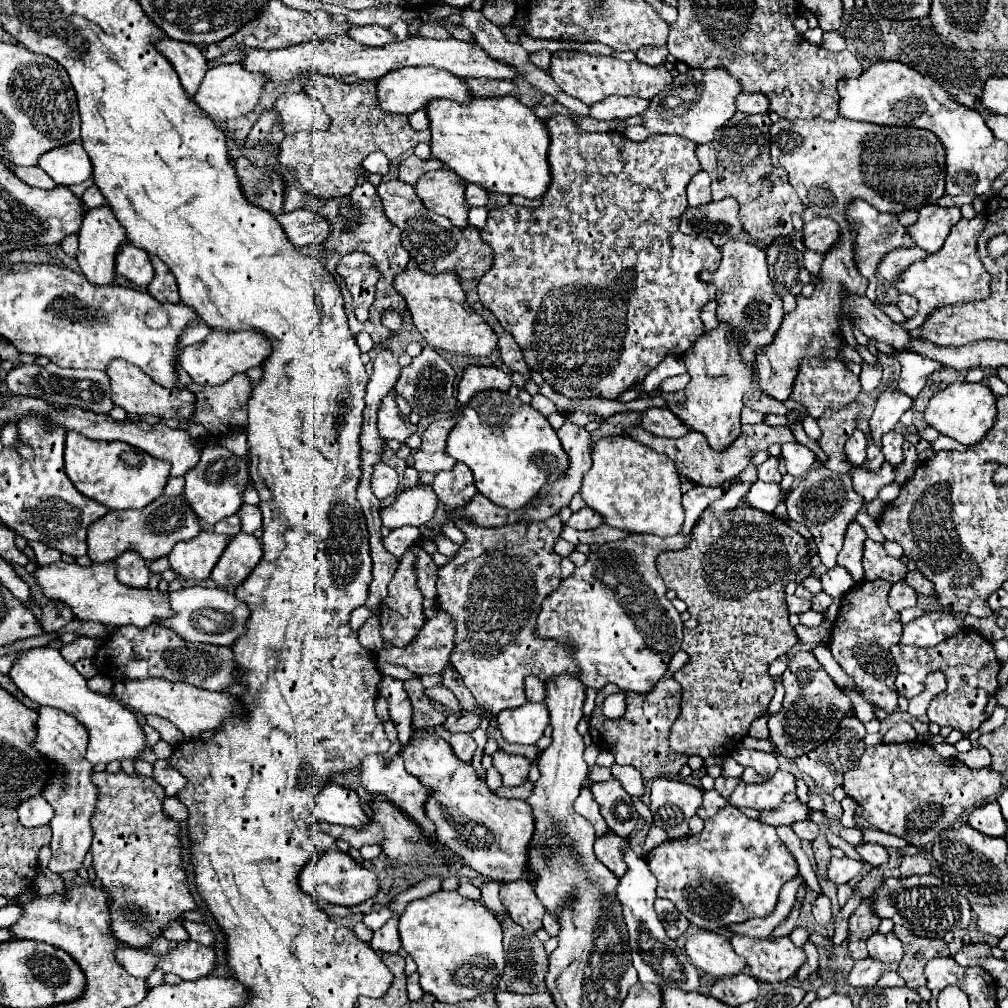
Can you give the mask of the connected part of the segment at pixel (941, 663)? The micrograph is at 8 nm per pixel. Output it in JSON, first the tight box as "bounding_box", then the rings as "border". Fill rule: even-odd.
{"bounding_box":[890,630,1000,736],"border":[[[964,630],[958,636],[952,636],[932,648],[916,648],[916,646],[902,646],[896,644],[890,648],[890,654],[896,662],[898,676],[896,676],[896,692],[904,698],[914,698],[924,690],[924,678],[940,670],[946,676],[946,690],[936,694],[928,706],[928,718],[930,722],[936,722],[938,726],[950,726],[954,730],[960,730],[964,736],[978,730],[982,722],[988,720],[986,716],[986,704],[990,694],[996,690],[998,682],[998,670],[1000,662],[996,660],[994,648],[990,642],[986,642],[976,632]]]}

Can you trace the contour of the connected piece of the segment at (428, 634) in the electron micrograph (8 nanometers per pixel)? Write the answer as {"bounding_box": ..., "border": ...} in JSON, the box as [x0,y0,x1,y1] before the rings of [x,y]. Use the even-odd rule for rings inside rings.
{"bounding_box":[378,612,454,676],"border":[[[438,612],[428,620],[416,640],[406,648],[386,648],[378,654],[382,662],[398,664],[414,672],[416,676],[440,674],[448,664],[450,652],[454,648],[454,624],[446,612]]]}

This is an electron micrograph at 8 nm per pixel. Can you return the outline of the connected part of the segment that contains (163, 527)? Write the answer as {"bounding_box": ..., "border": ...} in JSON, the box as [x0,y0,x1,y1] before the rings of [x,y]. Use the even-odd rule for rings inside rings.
{"bounding_box":[86,496,200,562],"border":[[[160,496],[152,504],[148,504],[142,510],[112,510],[100,520],[92,522],[88,528],[86,544],[88,544],[88,558],[92,562],[106,562],[114,560],[126,550],[138,552],[146,562],[158,560],[162,556],[168,556],[172,546],[182,540],[190,540],[198,536],[200,522],[196,520],[196,514],[192,508],[188,508],[186,500],[182,496]]]}

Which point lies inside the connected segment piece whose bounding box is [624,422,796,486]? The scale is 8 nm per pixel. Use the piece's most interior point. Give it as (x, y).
(694, 458)

